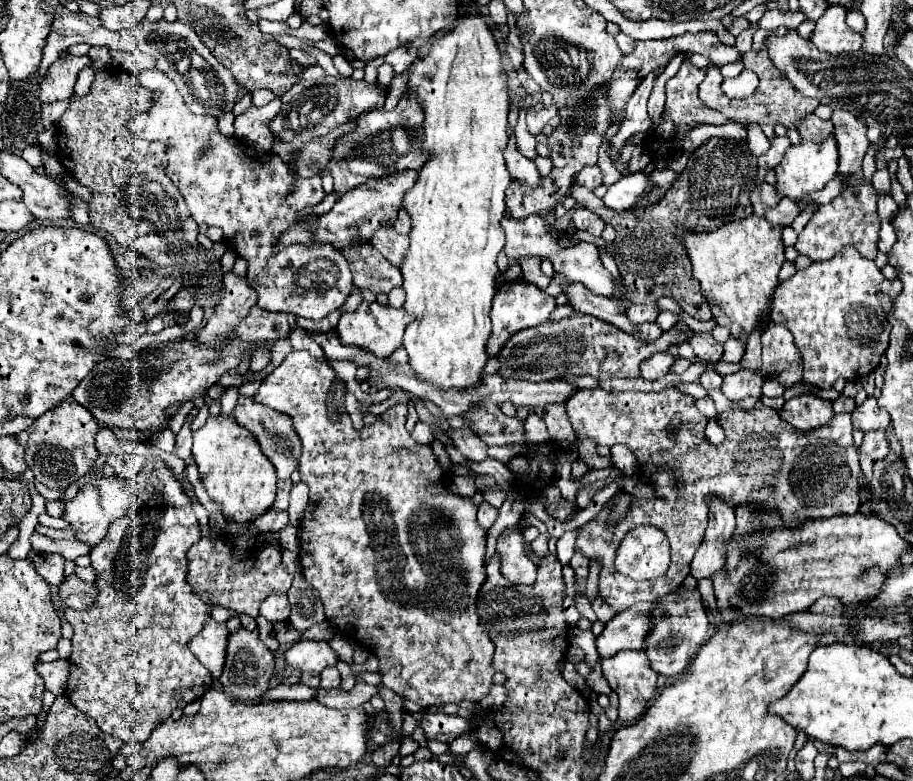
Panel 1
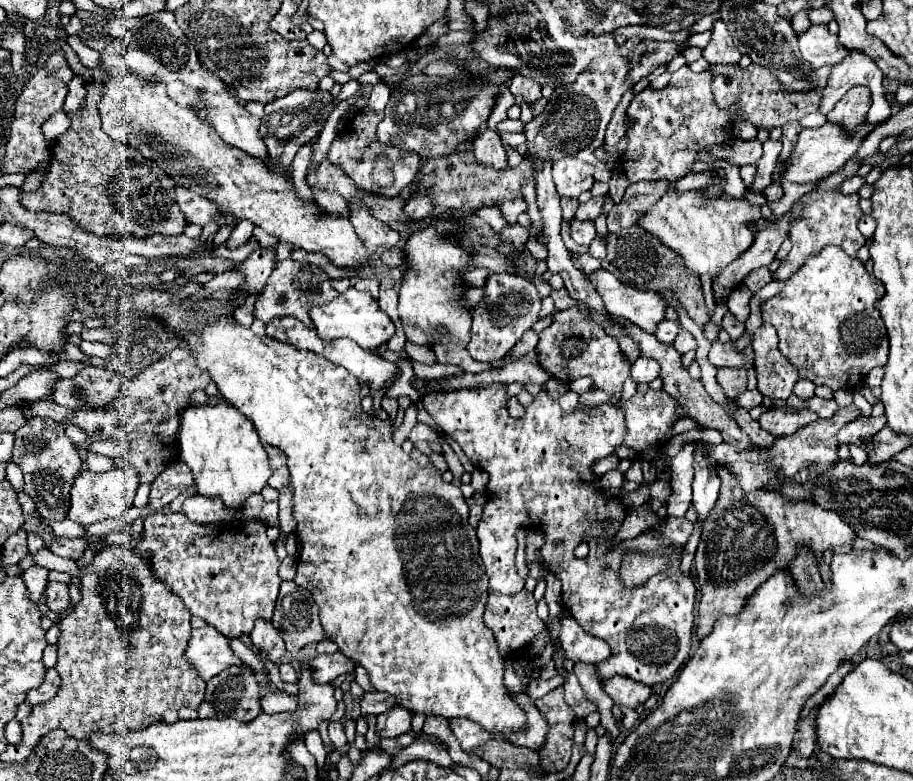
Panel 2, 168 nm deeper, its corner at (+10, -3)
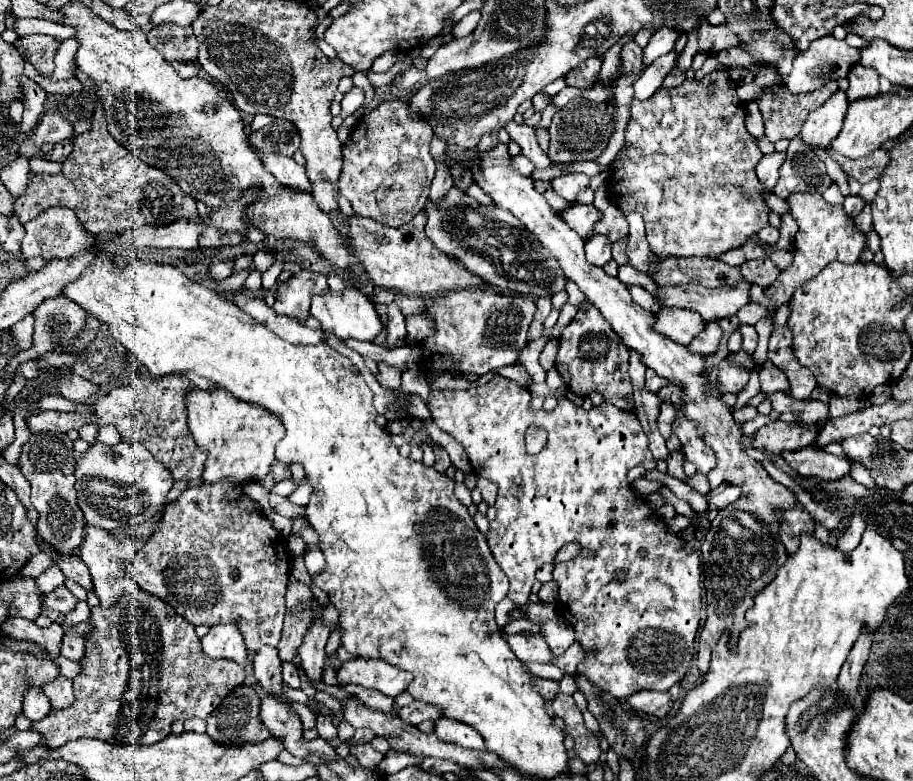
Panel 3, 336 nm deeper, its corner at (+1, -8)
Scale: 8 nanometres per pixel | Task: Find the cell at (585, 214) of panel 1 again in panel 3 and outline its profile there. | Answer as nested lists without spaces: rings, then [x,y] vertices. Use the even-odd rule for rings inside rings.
[[[595,233],[585,243],[585,255],[587,255],[589,263],[593,263],[597,267],[605,265],[607,261],[611,261],[611,241],[605,235]]]

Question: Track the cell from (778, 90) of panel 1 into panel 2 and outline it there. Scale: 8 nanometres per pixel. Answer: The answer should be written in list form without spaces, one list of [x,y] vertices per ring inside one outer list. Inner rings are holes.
[[[750,64],[748,68],[740,68],[740,66],[712,66],[714,72],[714,80],[712,80],[712,92],[716,98],[718,108],[728,110],[734,102],[740,102],[742,110],[738,114],[734,114],[734,124],[738,124],[740,120],[748,120],[752,122],[758,130],[772,130],[778,126],[784,126],[788,122],[800,120],[810,112],[816,112],[818,104],[820,104],[820,96],[816,92],[790,92],[784,90],[784,86],[780,86],[780,82],[776,82],[776,76],[758,64]]]

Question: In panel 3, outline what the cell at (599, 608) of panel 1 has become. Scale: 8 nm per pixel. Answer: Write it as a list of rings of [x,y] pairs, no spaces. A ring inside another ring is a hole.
[[[495,375],[489,383],[467,391],[431,391],[427,403],[435,425],[463,445],[475,473],[499,487],[495,501],[497,517],[491,521],[487,543],[509,579],[507,597],[517,605],[525,605],[535,582],[536,565],[553,563],[561,545],[577,541],[581,553],[573,561],[559,563],[553,569],[553,579],[559,583],[559,615],[571,621],[577,641],[593,651],[589,659],[581,661],[577,673],[617,699],[629,697],[641,689],[669,691],[685,677],[695,653],[693,643],[700,626],[704,593],[701,559],[687,541],[667,531],[667,527],[657,521],[661,517],[631,491],[627,471],[643,463],[647,451],[647,437],[641,423],[635,413],[621,411],[611,403],[601,403],[585,411],[561,397],[553,411],[531,411],[529,399],[527,389]],[[533,423],[547,431],[547,445],[537,455],[525,451],[523,439],[525,429]],[[641,549],[647,553],[639,555]],[[617,569],[627,569],[623,583],[613,579]]]

